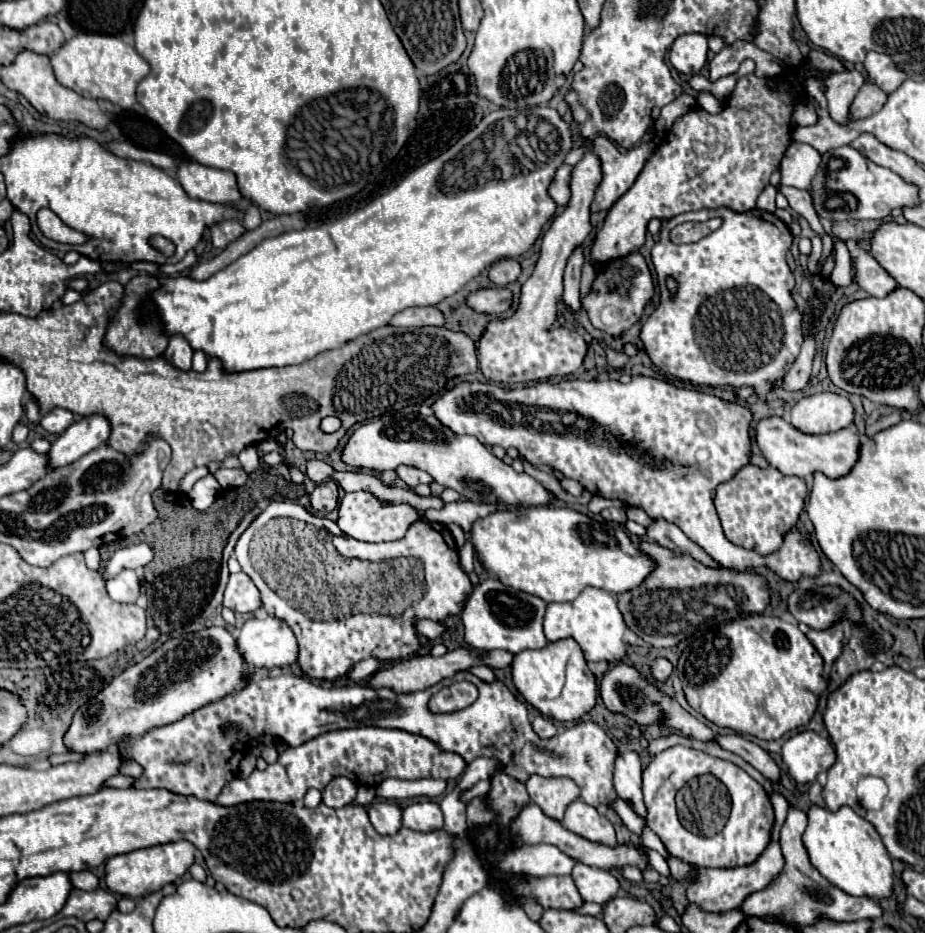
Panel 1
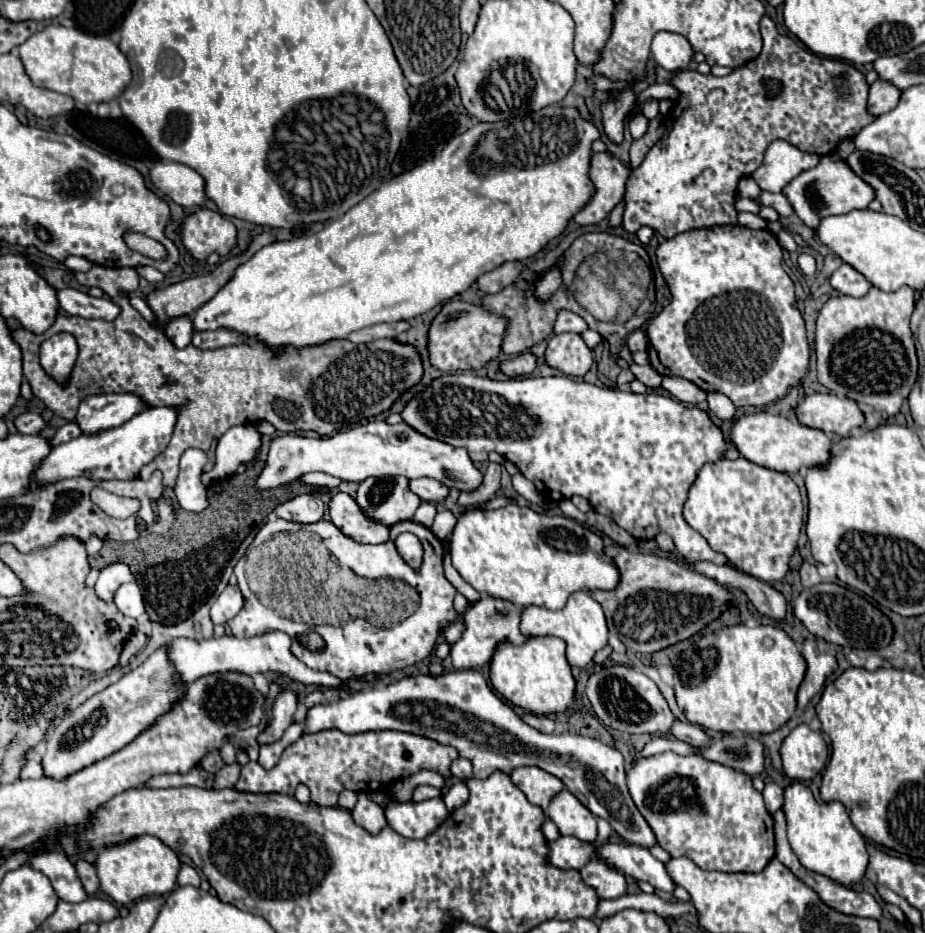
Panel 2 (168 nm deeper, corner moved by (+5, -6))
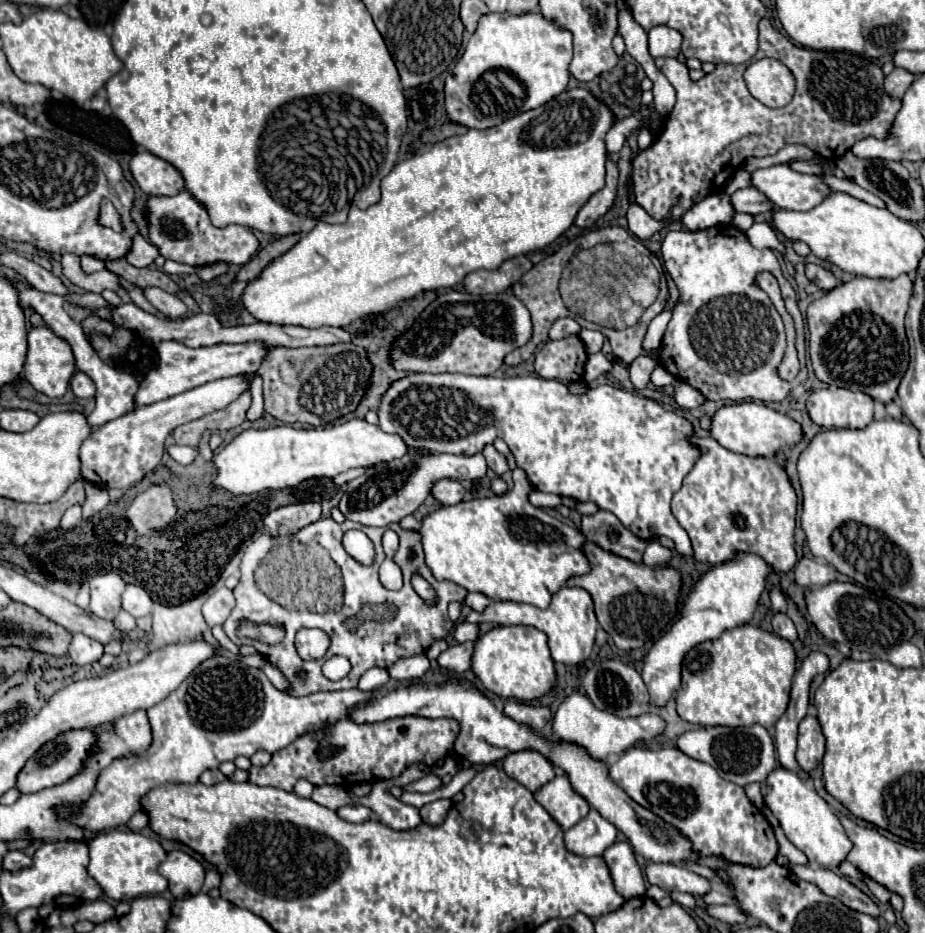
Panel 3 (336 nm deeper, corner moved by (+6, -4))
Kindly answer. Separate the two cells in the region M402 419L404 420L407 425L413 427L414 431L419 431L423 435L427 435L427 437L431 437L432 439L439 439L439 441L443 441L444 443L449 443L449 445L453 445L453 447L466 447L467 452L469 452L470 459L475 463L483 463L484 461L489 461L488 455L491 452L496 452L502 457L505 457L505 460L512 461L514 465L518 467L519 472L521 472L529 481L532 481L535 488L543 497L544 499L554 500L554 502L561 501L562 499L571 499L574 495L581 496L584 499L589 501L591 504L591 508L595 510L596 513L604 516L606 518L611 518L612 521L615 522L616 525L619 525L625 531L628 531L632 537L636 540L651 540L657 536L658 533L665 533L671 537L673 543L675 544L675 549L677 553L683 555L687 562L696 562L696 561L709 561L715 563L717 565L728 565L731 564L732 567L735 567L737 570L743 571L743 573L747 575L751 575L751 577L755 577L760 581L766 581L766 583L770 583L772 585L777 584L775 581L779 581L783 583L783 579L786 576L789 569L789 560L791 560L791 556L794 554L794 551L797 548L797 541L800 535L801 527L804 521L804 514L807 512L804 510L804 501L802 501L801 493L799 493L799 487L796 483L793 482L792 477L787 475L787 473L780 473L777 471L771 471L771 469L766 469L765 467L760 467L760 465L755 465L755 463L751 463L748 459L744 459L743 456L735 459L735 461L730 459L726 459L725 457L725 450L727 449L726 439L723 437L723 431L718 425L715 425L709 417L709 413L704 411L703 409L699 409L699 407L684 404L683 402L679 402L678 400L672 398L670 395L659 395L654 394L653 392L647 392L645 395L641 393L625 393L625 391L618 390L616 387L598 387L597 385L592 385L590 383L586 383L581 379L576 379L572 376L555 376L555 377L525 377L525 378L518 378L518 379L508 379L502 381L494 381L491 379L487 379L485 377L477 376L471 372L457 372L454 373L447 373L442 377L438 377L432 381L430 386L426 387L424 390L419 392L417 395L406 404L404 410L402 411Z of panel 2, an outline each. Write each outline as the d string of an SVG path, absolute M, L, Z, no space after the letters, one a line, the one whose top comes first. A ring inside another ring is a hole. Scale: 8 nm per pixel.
M468 371L447 373L433 380L406 404L402 417L414 431L453 447L466 447L475 463L489 461L491 452L502 455L532 481L544 499L558 502L581 496L596 513L611 518L636 540L651 540L663 532L671 537L677 553L687 562L704 560L717 565L729 564L726 556L710 547L705 537L693 530L682 515L689 489L701 468L726 458L723 431L713 423L709 413L699 407L679 402L667 394L625 393L616 387L598 387L572 376L528 376L494 381Z
M743 456L735 461L725 458L716 463L707 463L701 468L697 480L689 489L682 515L693 530L705 537L710 547L726 556L732 567L775 585L775 581L783 583L789 569L789 560L798 545L804 514L807 513L799 492L799 487L787 473L760 467Z

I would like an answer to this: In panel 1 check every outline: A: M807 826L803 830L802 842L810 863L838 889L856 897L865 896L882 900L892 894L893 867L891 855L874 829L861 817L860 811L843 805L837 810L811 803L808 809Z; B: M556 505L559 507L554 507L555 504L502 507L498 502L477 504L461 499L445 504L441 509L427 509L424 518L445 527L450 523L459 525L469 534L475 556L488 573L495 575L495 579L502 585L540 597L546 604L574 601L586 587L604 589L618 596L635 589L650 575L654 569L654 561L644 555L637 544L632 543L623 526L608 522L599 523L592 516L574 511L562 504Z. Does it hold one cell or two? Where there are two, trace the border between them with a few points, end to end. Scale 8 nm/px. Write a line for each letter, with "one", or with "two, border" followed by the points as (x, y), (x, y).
A: one
B: two, border (502, 507), (480, 516), (470, 526), (468, 532)

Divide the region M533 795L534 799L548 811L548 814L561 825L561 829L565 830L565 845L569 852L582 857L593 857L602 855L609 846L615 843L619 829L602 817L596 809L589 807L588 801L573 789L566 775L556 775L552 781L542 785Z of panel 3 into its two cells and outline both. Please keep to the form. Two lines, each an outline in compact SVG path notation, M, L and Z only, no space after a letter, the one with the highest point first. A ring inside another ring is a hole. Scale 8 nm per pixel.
M556 775L533 795L548 814L561 825L562 830L571 829L590 812L588 801L573 789L566 775Z
M590 808L587 817L565 830L565 845L569 852L582 857L602 855L615 843L618 832L614 824L602 817L596 809Z

